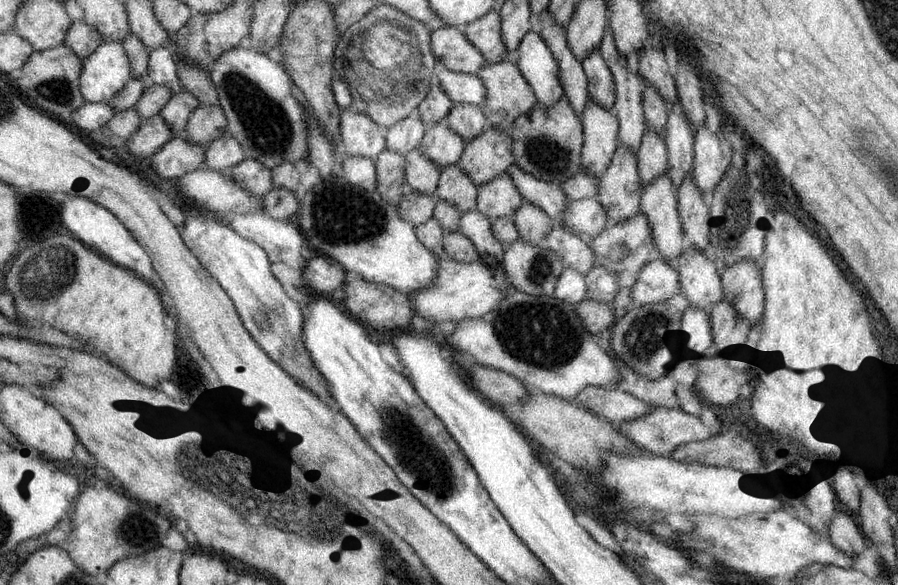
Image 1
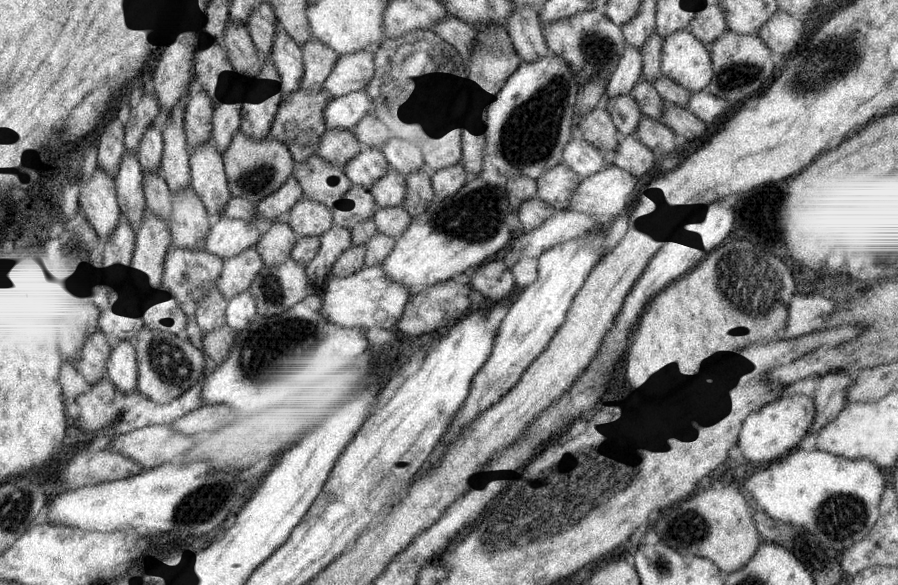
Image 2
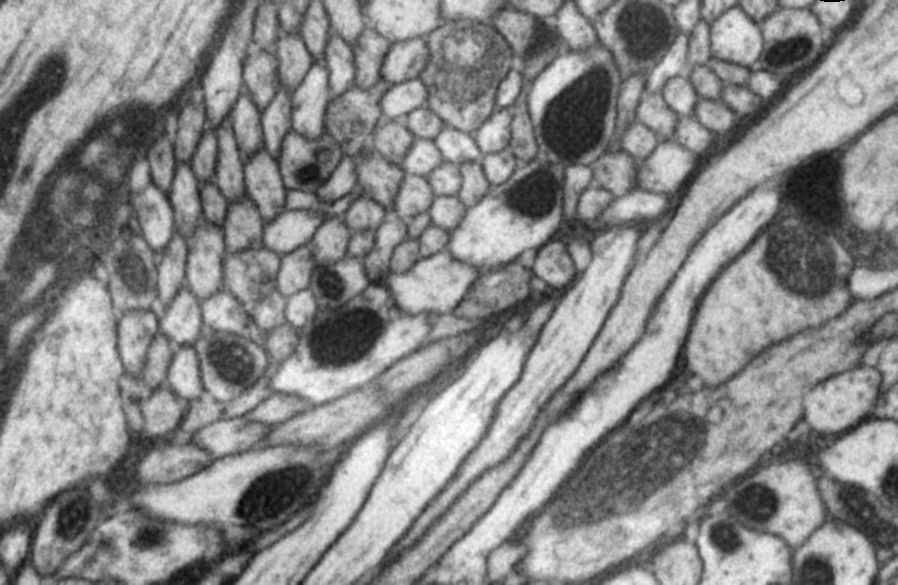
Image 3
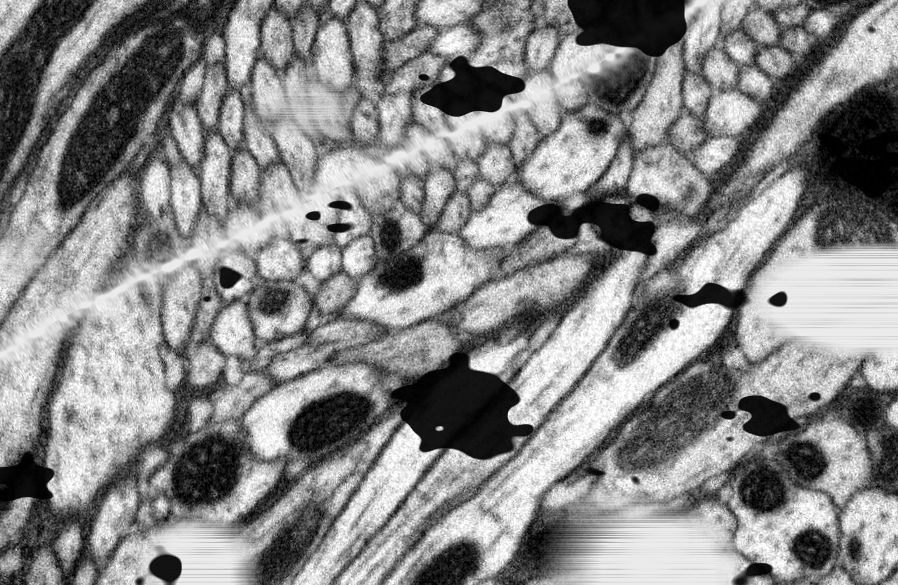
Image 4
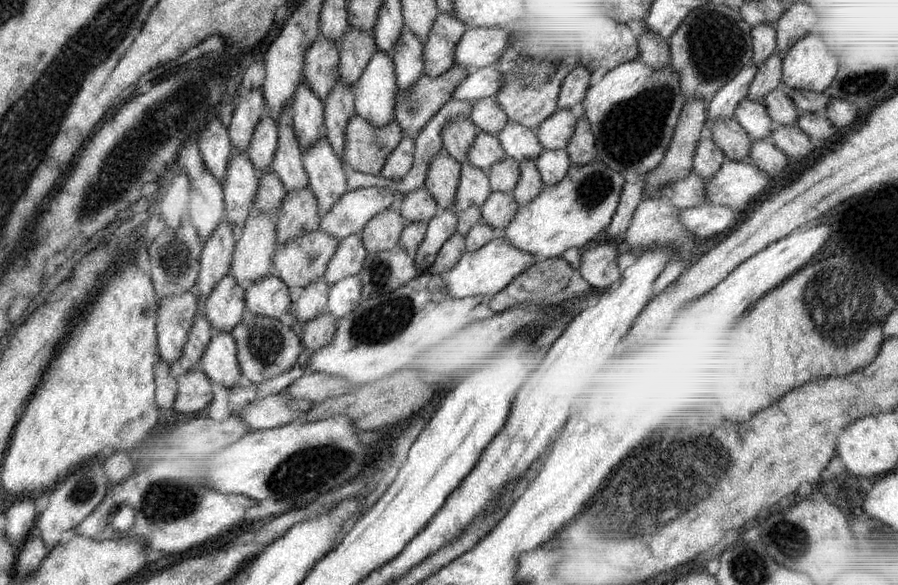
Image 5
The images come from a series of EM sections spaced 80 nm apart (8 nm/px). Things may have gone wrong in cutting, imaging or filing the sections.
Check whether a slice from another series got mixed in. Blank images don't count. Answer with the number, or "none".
none

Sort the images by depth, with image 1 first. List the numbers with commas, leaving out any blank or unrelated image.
1, 2, 3, 5, 4

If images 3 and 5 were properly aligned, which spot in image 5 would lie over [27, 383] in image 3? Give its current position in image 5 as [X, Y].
[60, 345]

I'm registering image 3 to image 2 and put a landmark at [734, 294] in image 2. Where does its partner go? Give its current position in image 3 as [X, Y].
[786, 267]

